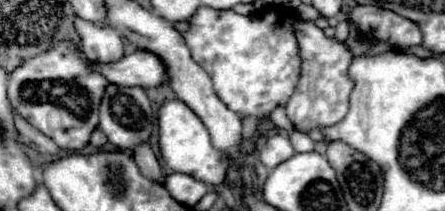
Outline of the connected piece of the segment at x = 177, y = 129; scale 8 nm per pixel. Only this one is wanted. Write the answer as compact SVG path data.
M181 100L163 102L159 106L157 122L159 122L161 156L163 156L165 164L173 172L189 174L189 176L193 176L195 180L199 180L199 182L203 182L207 186L217 186L217 184L221 184L225 180L227 156L223 152L215 150L205 124L201 122L199 116L195 116L195 112L185 102L181 102Z

